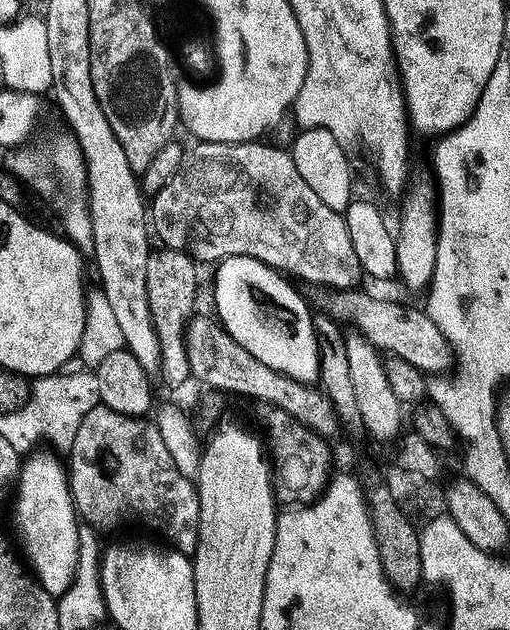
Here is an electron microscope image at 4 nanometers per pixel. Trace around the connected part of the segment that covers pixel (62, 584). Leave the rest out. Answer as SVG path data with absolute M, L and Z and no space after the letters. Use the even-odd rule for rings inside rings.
M31 456L30 462L25 462L24 468L20 473L20 480L16 485L16 497L18 493L18 529L22 532L22 545L26 548L25 556L28 558L28 565L31 570L36 574L36 580L44 587L44 591L48 591L48 595L52 595L56 599L60 599L70 590L70 585L74 581L74 572L78 570L78 552L80 551L80 543L82 542L82 536L80 534L80 518L78 511L74 507L74 496L70 494L70 478L68 476L68 469L65 464L62 465L52 457L34 457Z

